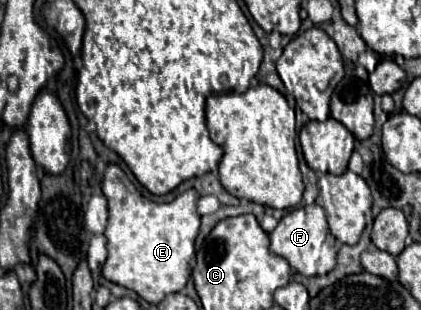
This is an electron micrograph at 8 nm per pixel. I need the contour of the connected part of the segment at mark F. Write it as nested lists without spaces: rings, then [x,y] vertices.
[[[319,204],[301,206],[301,208],[291,210],[279,220],[277,228],[269,236],[271,236],[269,250],[285,258],[289,266],[303,276],[325,276],[327,272],[331,272],[331,268],[335,268],[337,246],[335,246],[335,238],[331,236],[327,228],[325,210]]]

